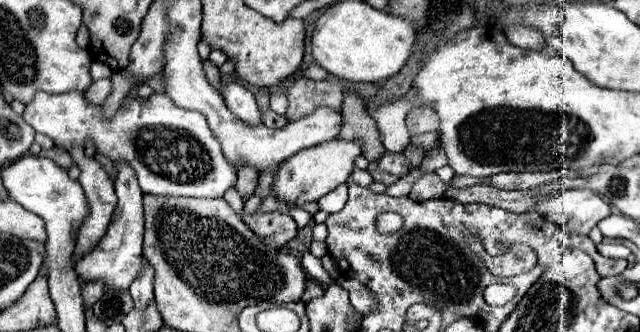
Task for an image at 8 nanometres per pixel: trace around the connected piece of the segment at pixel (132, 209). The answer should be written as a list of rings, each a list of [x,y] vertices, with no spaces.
[[[117,164],[117,178],[115,178],[115,194],[117,194],[117,206],[111,218],[111,224],[107,228],[107,234],[103,236],[103,242],[91,252],[91,256],[85,256],[85,260],[75,264],[75,272],[81,280],[93,282],[103,280],[107,288],[129,288],[129,284],[135,280],[139,268],[141,268],[141,244],[143,244],[143,204],[141,204],[141,188],[137,184],[137,176],[133,176],[133,170],[127,164]]]

